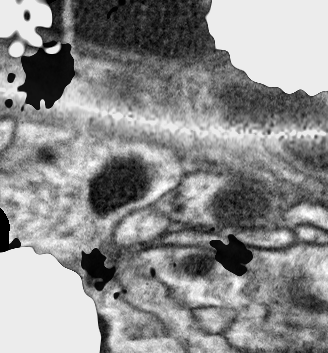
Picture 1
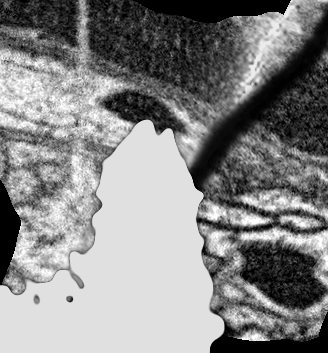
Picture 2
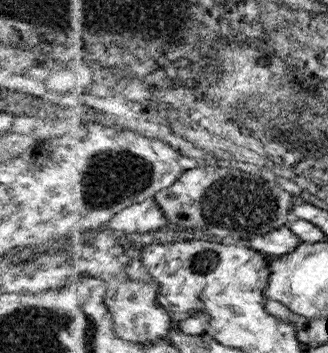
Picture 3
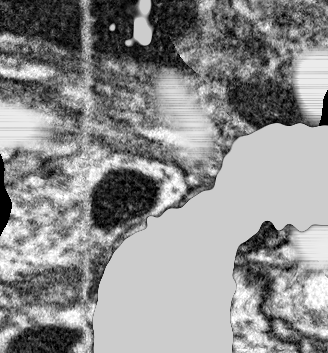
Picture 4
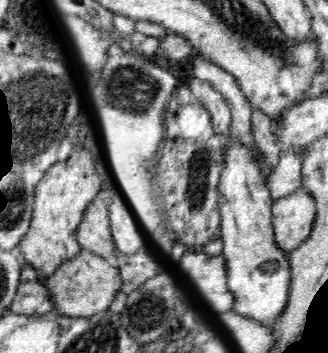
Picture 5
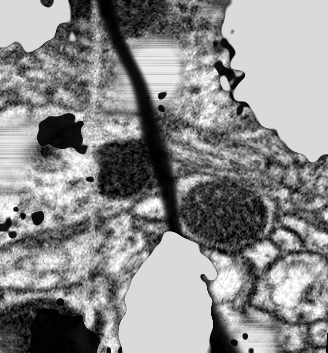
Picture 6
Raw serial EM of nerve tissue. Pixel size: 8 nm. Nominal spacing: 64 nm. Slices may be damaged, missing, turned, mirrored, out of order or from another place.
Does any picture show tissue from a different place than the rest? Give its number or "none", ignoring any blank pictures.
5

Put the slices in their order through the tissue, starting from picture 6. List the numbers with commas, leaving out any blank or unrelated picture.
6, 3, 4, 1, 2

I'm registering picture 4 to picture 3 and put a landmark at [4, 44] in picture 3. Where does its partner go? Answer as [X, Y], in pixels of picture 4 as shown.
[14, 60]

